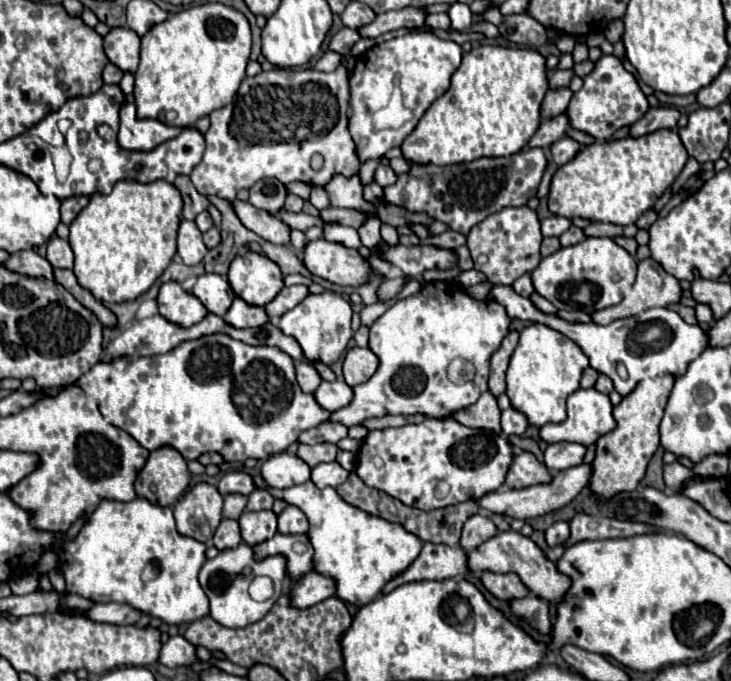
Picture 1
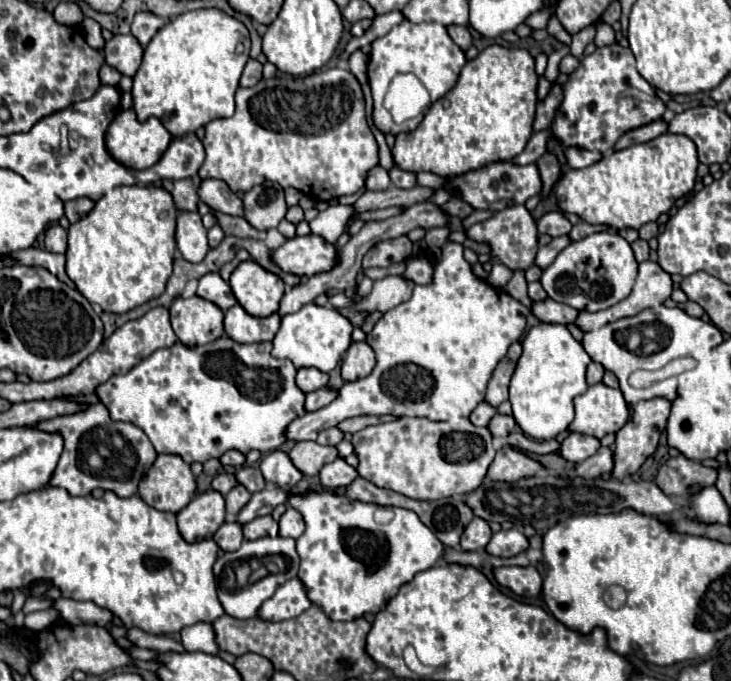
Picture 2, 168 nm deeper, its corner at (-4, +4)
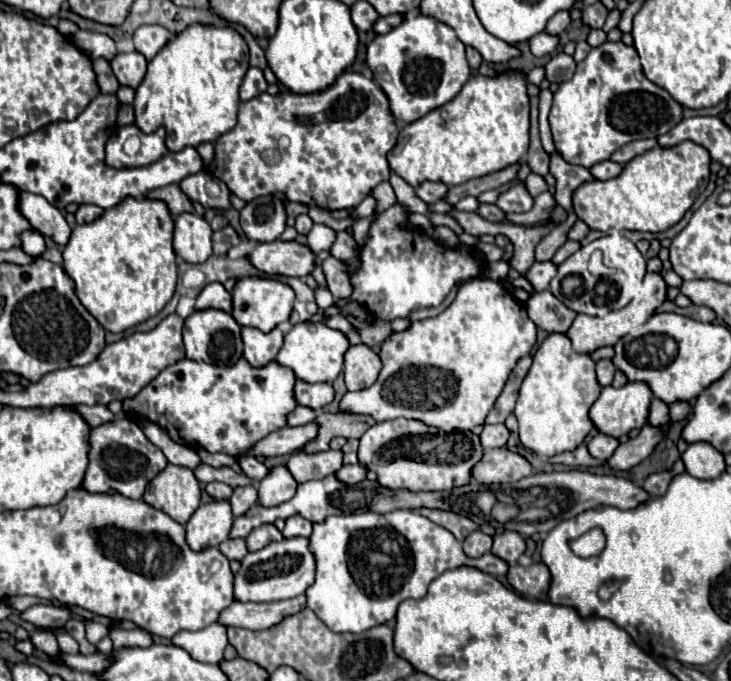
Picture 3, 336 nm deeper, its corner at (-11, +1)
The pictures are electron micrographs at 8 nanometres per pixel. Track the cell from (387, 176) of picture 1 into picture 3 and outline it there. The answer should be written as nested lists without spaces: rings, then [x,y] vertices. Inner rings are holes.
[[[424,182],[416,188],[416,196],[422,198],[426,204],[434,204],[438,200],[444,200],[448,192],[448,186],[442,182]]]

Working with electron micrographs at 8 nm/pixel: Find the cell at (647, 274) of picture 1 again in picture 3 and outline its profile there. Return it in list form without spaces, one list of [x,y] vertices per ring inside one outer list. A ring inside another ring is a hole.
[[[648,272],[644,276],[644,284],[642,284],[642,292],[624,308],[620,310],[614,310],[614,312],[608,312],[608,316],[602,316],[602,318],[594,318],[594,316],[584,316],[584,314],[578,314],[576,320],[572,322],[572,326],[568,328],[566,336],[570,338],[572,342],[572,348],[574,352],[578,354],[592,354],[596,352],[598,348],[604,348],[604,346],[616,346],[616,342],[620,338],[624,338],[628,332],[640,328],[652,314],[654,310],[666,300],[666,282],[662,280],[660,274],[654,274],[654,272]]]

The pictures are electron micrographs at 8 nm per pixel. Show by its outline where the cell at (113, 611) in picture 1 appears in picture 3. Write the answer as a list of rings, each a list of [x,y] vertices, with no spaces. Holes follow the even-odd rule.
[[[38,604],[38,606],[30,606],[26,608],[20,618],[36,628],[46,628],[46,626],[64,626],[70,618],[70,612],[64,608],[56,608],[56,606],[46,606],[46,604]]]

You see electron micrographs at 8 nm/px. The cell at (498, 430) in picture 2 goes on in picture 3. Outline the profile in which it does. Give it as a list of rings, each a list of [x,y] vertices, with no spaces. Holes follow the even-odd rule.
[[[484,424],[484,430],[480,432],[480,444],[482,448],[504,448],[508,436],[510,432],[504,424]]]

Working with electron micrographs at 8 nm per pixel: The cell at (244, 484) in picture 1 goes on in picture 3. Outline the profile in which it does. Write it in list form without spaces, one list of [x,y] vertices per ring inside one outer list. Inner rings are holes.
[[[210,482],[204,486],[204,490],[214,498],[214,500],[228,500],[232,496],[232,488],[222,482]]]

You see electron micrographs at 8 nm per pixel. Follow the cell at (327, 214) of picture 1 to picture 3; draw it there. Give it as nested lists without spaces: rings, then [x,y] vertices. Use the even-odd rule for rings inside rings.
[[[482,204],[478,208],[478,214],[484,216],[486,220],[490,220],[490,222],[504,222],[506,220],[506,214],[496,204]]]

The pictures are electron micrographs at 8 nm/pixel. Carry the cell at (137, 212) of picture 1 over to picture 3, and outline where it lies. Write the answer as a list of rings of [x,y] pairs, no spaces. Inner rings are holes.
[[[126,198],[92,224],[72,230],[62,250],[64,272],[74,280],[82,306],[108,332],[124,332],[156,316],[176,288],[176,254],[172,248],[174,218],[160,200]]]

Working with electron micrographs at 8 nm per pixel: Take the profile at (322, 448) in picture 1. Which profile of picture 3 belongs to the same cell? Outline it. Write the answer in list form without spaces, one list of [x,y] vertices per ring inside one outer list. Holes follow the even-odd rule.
[[[328,450],[328,452],[318,452],[312,456],[304,452],[296,452],[286,462],[286,468],[290,470],[290,474],[294,476],[298,484],[308,480],[322,480],[330,474],[336,474],[342,468],[342,452]]]

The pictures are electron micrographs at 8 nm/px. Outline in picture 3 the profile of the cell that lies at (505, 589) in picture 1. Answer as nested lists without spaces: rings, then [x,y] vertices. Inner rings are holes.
[[[536,562],[530,568],[522,566],[510,566],[508,570],[508,582],[510,586],[524,596],[532,596],[536,600],[544,600],[550,588],[550,570],[544,562]]]

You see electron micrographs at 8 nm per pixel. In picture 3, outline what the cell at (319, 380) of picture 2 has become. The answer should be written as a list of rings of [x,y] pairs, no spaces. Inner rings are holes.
[[[298,380],[294,384],[294,400],[300,406],[320,410],[334,400],[334,388],[330,384],[304,384]]]

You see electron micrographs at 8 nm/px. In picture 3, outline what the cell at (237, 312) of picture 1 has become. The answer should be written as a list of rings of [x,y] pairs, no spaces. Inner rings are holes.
[[[242,328],[244,340],[244,358],[250,366],[262,368],[276,360],[276,354],[282,346],[282,332],[274,328],[270,334],[264,334],[256,328]]]

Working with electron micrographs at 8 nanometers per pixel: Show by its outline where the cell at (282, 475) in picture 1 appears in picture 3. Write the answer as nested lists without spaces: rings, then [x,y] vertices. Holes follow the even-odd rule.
[[[276,466],[270,470],[270,474],[258,484],[258,504],[270,508],[278,506],[282,502],[288,502],[296,492],[296,480],[292,480],[292,474],[286,466]]]

